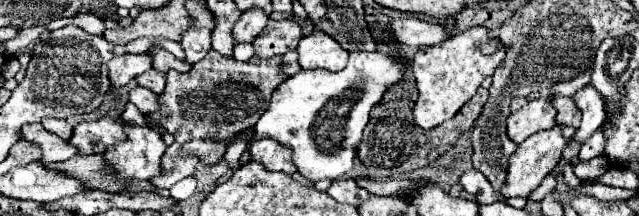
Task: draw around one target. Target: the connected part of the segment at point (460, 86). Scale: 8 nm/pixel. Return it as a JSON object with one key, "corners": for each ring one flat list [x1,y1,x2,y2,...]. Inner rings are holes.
{"corners":[[475,26,465,30,463,34,449,38,443,44,425,46,415,54,411,66,413,66,419,98,413,106,413,118,415,118,415,124,419,124,419,128,431,130,441,122,453,118,461,110,461,106,475,96,479,84,487,76,491,76,493,70,505,60,503,48,491,56,483,56,479,52,479,44,487,40,487,36,489,36,487,28]]}

